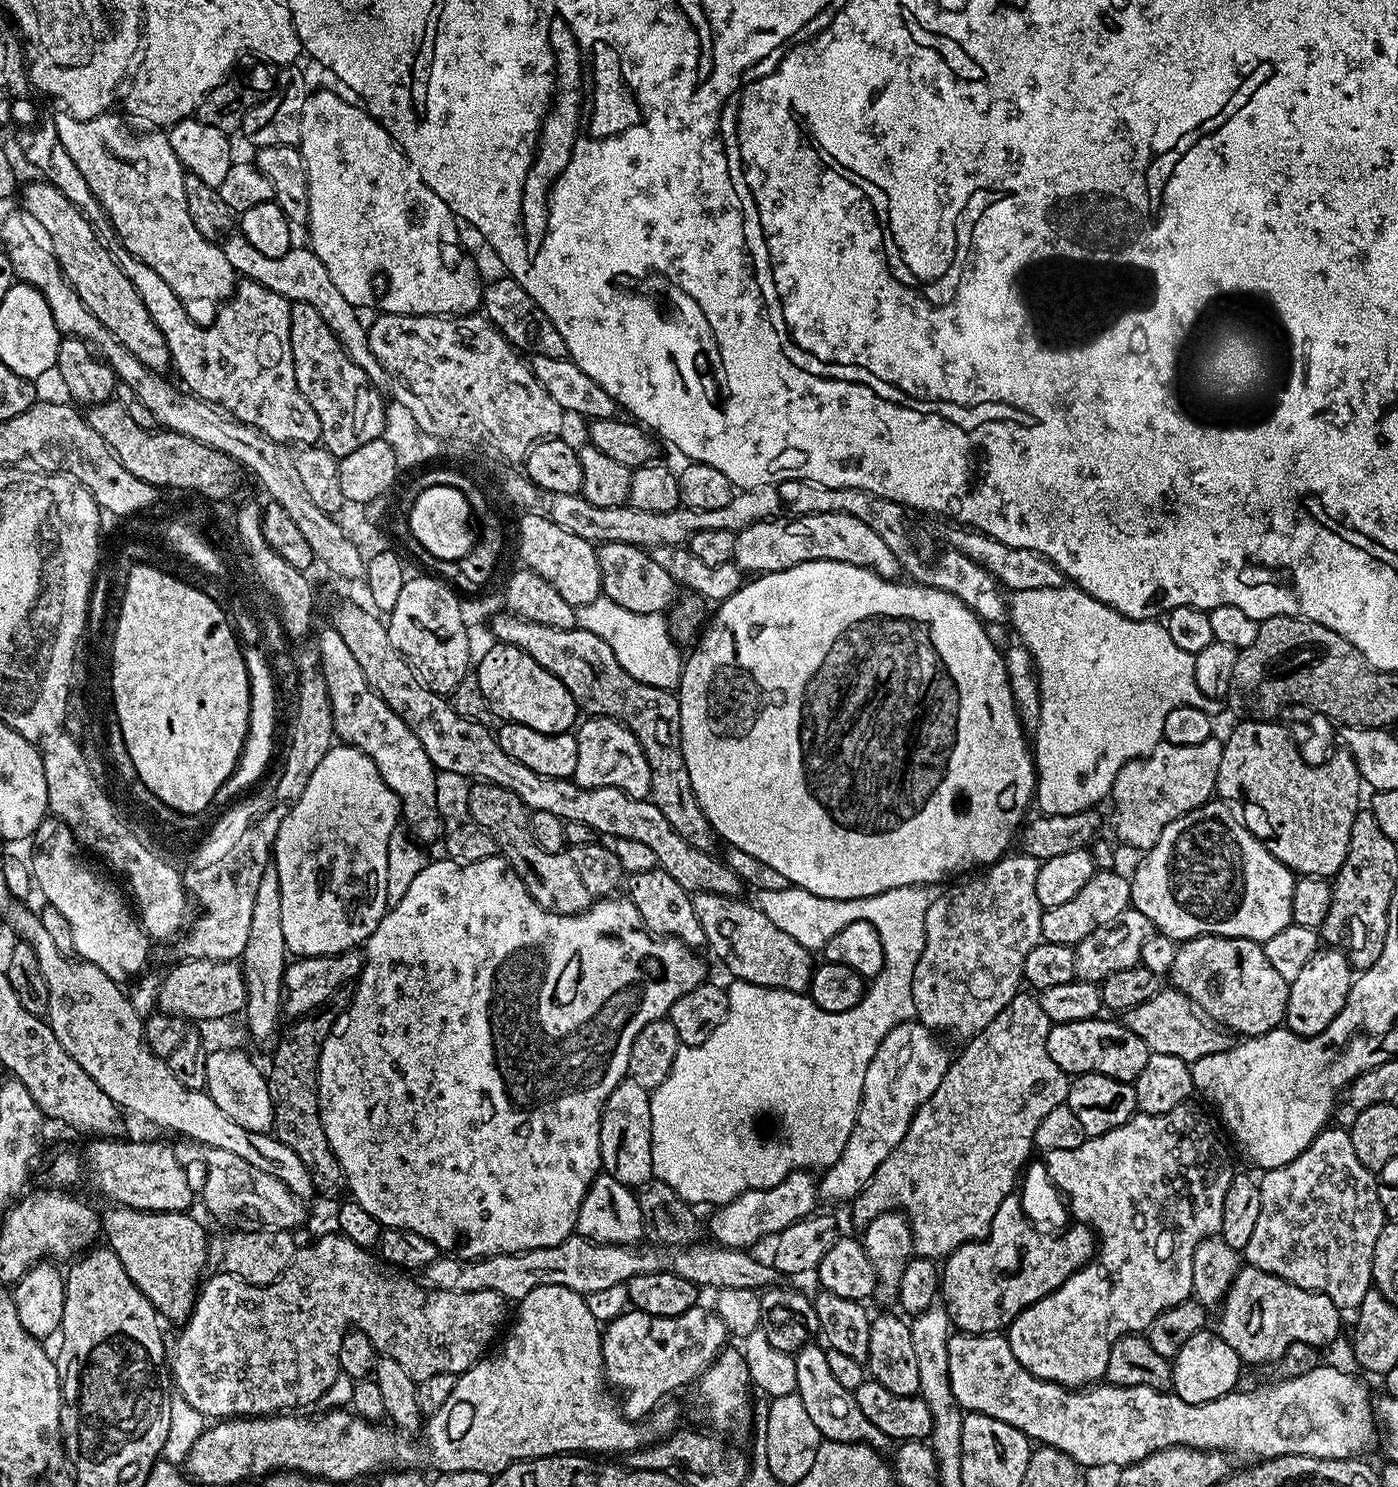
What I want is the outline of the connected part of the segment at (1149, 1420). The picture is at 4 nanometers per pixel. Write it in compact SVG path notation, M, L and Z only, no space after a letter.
M952 1334L948 1337L948 1377L950 1378L950 1390L965 1413L977 1412L978 1414L986 1414L990 1418L998 1418L998 1422L1006 1422L1010 1426L1014 1426L1023 1436L1027 1436L1029 1441L1035 1442L1040 1446L1062 1450L1064 1454L1070 1458L1074 1458L1074 1462L1085 1470L1096 1468L1099 1464L1116 1464L1115 1466L1133 1464L1142 1458L1146 1458L1150 1454L1159 1452L1162 1448L1197 1448L1203 1452L1222 1452L1231 1454L1233 1457L1235 1457L1234 1455L1256 1456L1252 1458L1313 1456L1319 1460L1350 1460L1359 1457L1361 1454L1364 1454L1360 1452L1366 1451L1367 1448L1371 1446L1372 1439L1374 1439L1375 1436L1377 1439L1378 1436L1378 1425L1374 1415L1373 1393L1368 1393L1367 1386L1364 1385L1358 1377L1351 1376L1350 1373L1343 1372L1340 1368L1331 1368L1330 1365L1323 1364L1324 1363L1321 1363L1319 1366L1311 1368L1306 1374L1280 1378L1277 1384L1268 1384L1265 1388L1254 1389L1253 1392L1237 1390L1228 1392L1222 1398L1218 1398L1214 1402L1191 1404L1190 1402L1182 1402L1182 1398L1178 1398L1171 1391L1151 1388L1150 1386L1130 1386L1129 1388L1123 1388L1117 1384L1100 1382L1095 1386L1085 1387L1083 1390L1066 1388L1063 1384L1055 1384L1049 1380L1040 1380L1037 1376L1032 1376L1030 1370L1026 1370L1020 1365L1018 1358L1014 1358L1014 1354L1010 1350L1010 1342L1008 1341L1007 1335Z

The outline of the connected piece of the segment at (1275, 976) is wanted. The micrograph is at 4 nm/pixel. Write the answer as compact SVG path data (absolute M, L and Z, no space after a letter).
M1199 936L1193 940L1185 940L1174 954L1171 978L1171 987L1186 994L1186 998L1190 998L1211 1023L1233 1034L1241 1032L1239 1035L1244 1038L1261 1036L1284 1024L1289 981L1284 980L1282 974L1274 970L1274 966L1270 966L1263 947L1255 940L1229 936Z

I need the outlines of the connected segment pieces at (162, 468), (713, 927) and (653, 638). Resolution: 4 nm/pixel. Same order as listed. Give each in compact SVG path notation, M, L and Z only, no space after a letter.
M115 398L105 404L91 405L87 409L86 419L88 425L102 438L102 442L110 446L118 462L122 462L122 466L134 474L134 478L142 478L142 482L150 482L158 490L181 488L200 498L205 496L208 500L224 500L234 495L240 484L242 468L234 458L222 454L222 450L214 450L177 432L149 430L138 426L138 422L126 414L126 410Z
M698 892L692 896L694 914L702 922L707 947L729 968L737 980L767 988L784 988L787 992L804 994L812 981L813 953L794 938L778 930L770 918L755 903L743 904L743 899L722 894Z
M601 594L594 602L586 602L586 606L576 609L576 622L590 634L598 634L598 638L614 650L618 666L622 666L630 678L638 678L638 682L646 686L679 689L685 657L681 645L672 639L668 621L661 613L638 614L634 610L626 610L626 606L618 606L618 602Z

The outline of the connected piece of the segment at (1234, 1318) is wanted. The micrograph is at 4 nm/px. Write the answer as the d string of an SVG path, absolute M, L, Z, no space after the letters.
M1247 1266L1241 1267L1233 1279L1219 1312L1219 1334L1226 1342L1226 1346L1230 1346L1230 1350L1234 1350L1234 1354L1238 1354L1238 1358L1245 1365L1283 1361L1291 1344L1308 1344L1311 1348L1323 1349L1323 1344L1330 1343L1339 1334L1340 1316L1342 1316L1342 1310L1326 1294L1302 1290L1274 1274L1266 1274L1262 1270Z

